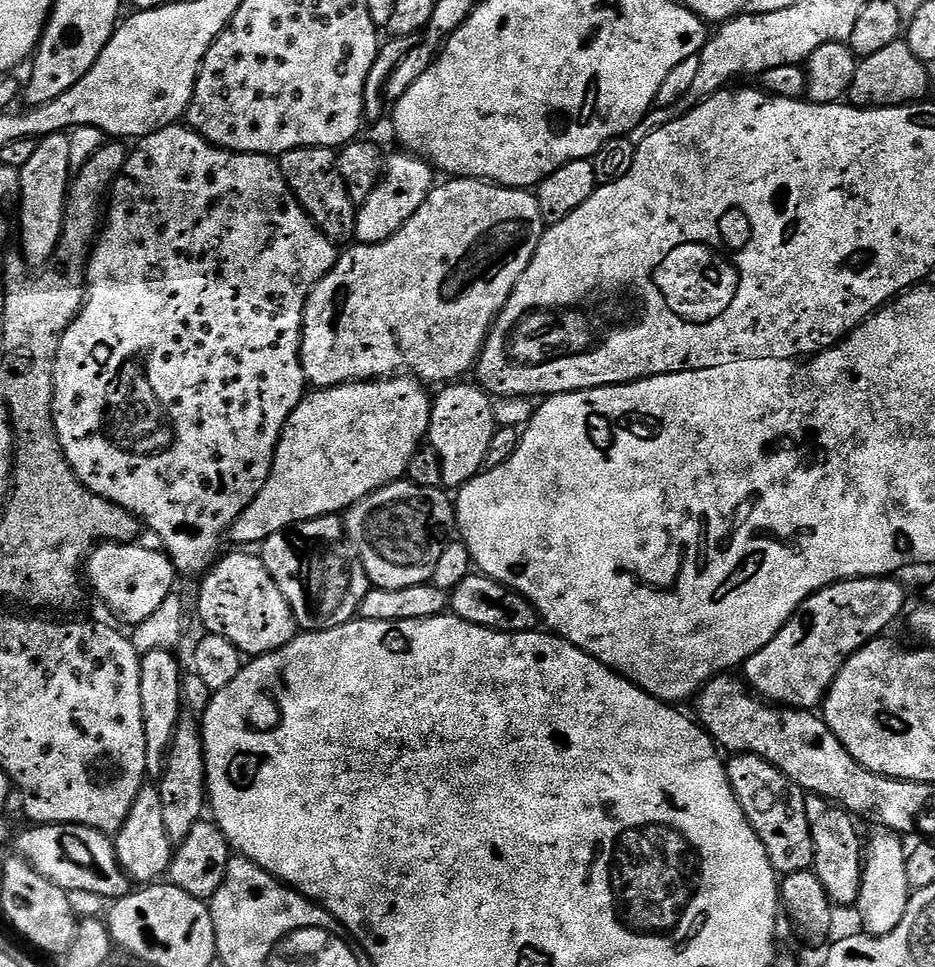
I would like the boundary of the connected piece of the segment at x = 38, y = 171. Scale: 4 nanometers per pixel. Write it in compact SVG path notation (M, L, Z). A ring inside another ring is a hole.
M64 134L43 137L37 143L30 162L19 169L20 186L20 242L22 255L29 265L43 266L51 260L56 247L60 244L60 235L64 233L64 214L68 206L70 177L74 169L70 162L71 139Z

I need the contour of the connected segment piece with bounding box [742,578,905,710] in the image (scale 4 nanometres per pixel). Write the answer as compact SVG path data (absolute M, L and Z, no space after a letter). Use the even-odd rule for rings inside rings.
M841 580L815 592L766 647L744 661L743 679L757 696L773 705L819 709L846 661L870 641L883 637L887 633L884 631L905 615L904 588L896 580Z

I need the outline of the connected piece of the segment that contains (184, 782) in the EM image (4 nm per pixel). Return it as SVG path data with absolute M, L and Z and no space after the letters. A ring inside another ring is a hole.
M192 718L181 719L179 726L176 727L168 758L164 762L164 775L158 782L162 798L162 822L166 822L166 834L176 846L183 845L196 825L205 819L208 800L208 775L202 728L197 721L195 724L188 719Z

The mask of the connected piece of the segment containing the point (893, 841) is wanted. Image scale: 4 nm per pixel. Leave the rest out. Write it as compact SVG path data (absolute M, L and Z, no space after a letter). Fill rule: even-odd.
M876 834L866 844L864 880L860 884L859 911L864 911L863 931L869 936L885 936L893 932L906 914L910 889L908 886L908 858L899 835Z

